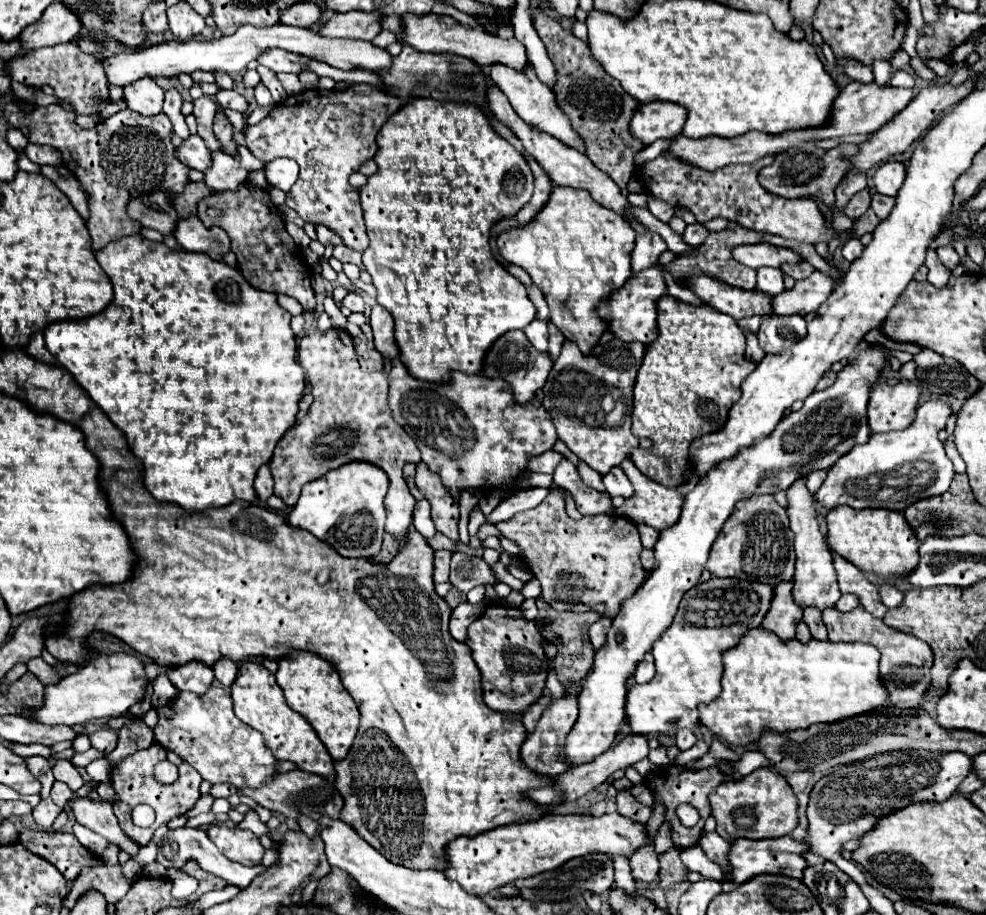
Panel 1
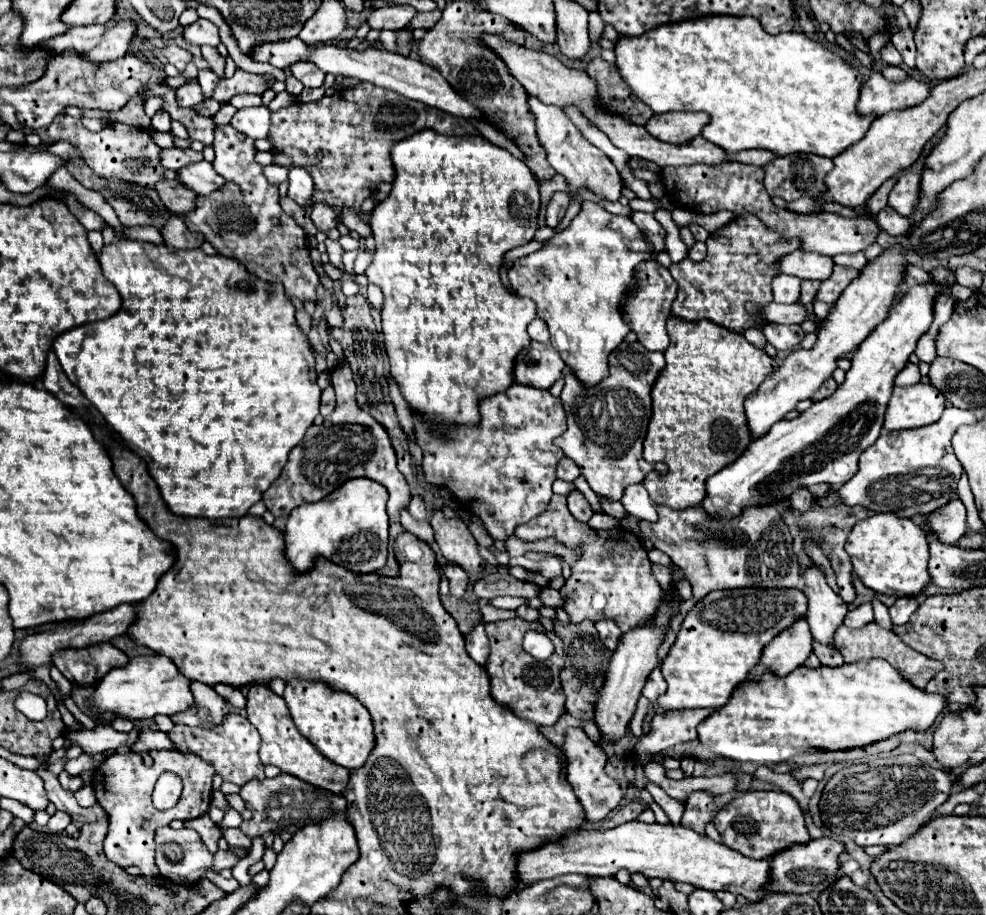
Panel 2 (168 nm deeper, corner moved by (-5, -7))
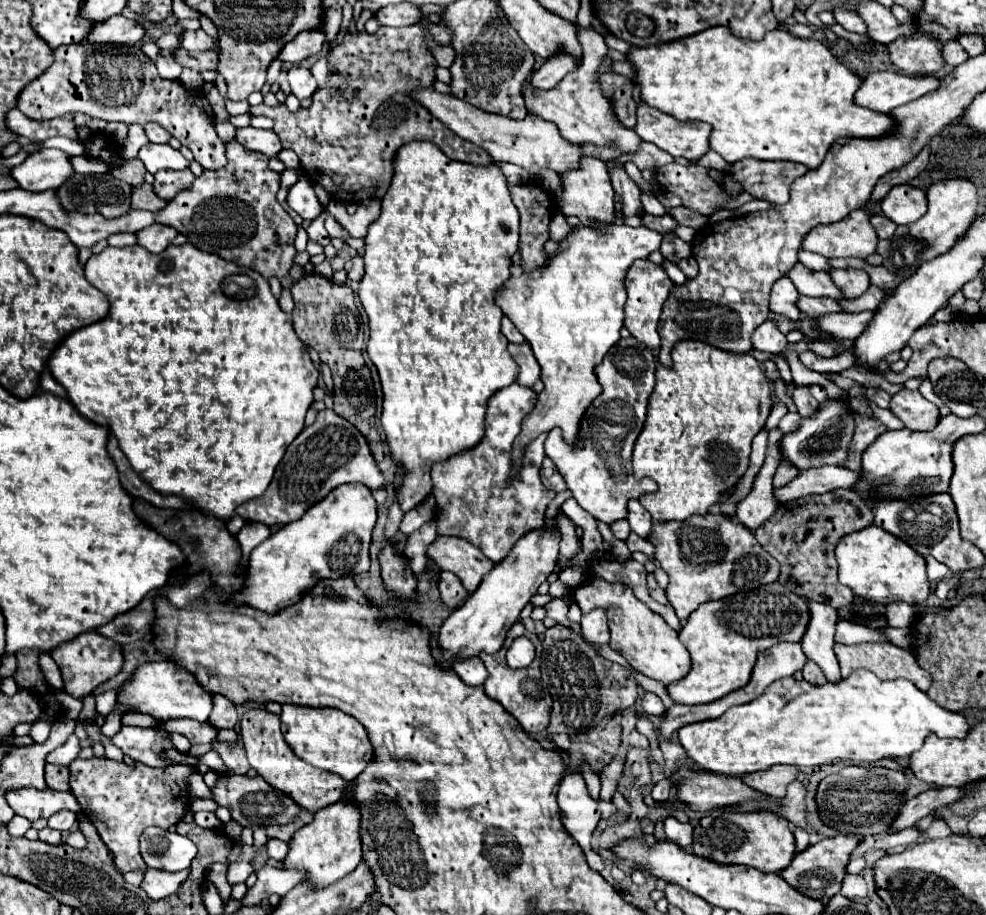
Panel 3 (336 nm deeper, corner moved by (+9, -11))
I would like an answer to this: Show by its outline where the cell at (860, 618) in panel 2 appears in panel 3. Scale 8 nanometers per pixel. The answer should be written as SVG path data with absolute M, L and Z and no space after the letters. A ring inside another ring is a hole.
M840 620L836 624L836 642L838 644L860 644L860 642L890 642L884 634L870 630L862 624L854 624L850 620Z

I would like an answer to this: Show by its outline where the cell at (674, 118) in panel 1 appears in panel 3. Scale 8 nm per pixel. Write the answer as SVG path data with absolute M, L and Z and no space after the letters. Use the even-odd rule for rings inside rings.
M648 104L638 106L638 124L634 128L642 140L656 144L668 154L698 160L710 150L710 124L680 122Z

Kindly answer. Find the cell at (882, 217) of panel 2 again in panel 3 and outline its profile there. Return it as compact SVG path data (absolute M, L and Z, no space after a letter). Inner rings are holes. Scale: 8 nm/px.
M882 214L872 216L870 222L872 222L872 226L876 228L878 238L890 238L890 236L894 234L894 230L896 230L896 224L894 224L892 220L888 220L886 216L882 216Z

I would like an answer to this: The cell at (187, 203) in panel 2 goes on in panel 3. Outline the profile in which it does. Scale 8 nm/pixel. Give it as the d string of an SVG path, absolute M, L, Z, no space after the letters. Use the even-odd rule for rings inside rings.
M142 182L138 186L132 186L132 202L130 202L130 208L158 212L164 206L166 206L166 200L158 198L148 182Z

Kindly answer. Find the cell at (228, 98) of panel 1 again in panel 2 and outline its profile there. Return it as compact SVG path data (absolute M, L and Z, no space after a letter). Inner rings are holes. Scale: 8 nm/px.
M252 106L252 108L240 108L232 122L236 130L250 138L266 138L270 130L270 110L266 106Z

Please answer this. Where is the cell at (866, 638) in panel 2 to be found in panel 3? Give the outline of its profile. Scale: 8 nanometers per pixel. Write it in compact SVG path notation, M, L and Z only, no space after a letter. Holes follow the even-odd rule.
M836 644L834 652L836 652L836 658L838 658L840 668L842 668L842 678L850 676L854 670L866 668L866 670L874 672L880 680L906 678L906 680L914 682L914 686L920 688L922 692L926 692L930 688L930 684L932 684L932 676L918 666L918 662L914 660L914 654L908 652L908 650L904 650L904 648L898 648L894 644L854 644L854 646Z

